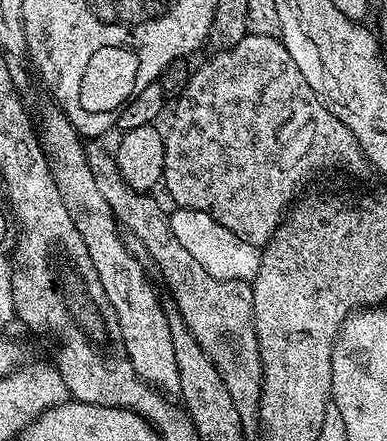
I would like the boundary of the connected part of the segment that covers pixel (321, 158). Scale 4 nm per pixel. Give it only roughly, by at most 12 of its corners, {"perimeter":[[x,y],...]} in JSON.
{"perimeter":[[273,36],[192,71],[162,187],[269,242],[303,175],[365,168]]}

